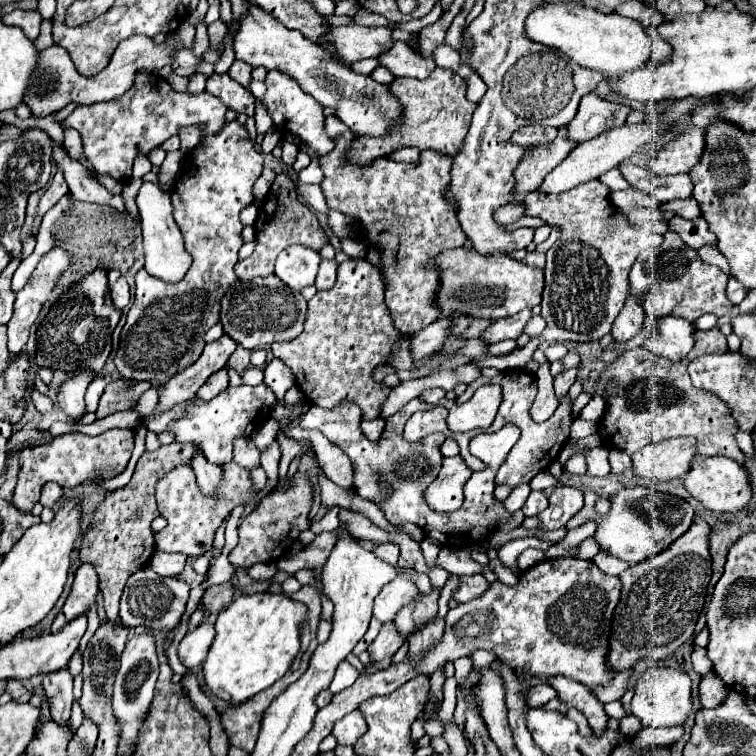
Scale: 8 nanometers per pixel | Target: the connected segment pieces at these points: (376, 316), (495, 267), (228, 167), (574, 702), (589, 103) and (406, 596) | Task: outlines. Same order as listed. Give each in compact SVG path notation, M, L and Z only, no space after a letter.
M350 258L338 266L338 280L332 290L316 292L316 296L308 300L304 332L296 336L296 340L272 344L272 354L290 366L296 376L296 386L302 388L302 394L308 398L308 402L322 408L332 408L342 400L352 400L360 406L362 420L374 420L380 416L380 408L392 388L384 382L376 382L372 374L378 366L388 364L398 340L400 332L394 328L384 304L384 282L380 272L364 258Z
M444 250L436 264L440 266L440 292L438 304L442 308L442 316L452 312L462 312L474 318L506 318L524 308L534 308L542 300L544 288L544 272L540 268L528 266L520 260L514 260L506 254L498 256L482 256L474 250Z
M238 120L228 122L216 136L204 136L202 144L196 146L190 154L190 160L186 160L182 168L182 176L172 188L172 204L174 204L174 218L184 234L184 246L186 252L192 256L192 266L186 272L184 280L178 284L168 284L164 280L156 280L154 276L148 276L144 268L136 274L136 294L134 304L128 310L126 324L122 330L120 350L114 358L114 364L118 372L126 380L146 380L152 384L162 384L162 368L178 368L182 372L184 368L192 366L196 358L200 358L204 350L204 334L218 322L220 318L220 300L224 298L224 292L232 286L236 286L238 278L234 274L234 264L238 262L238 250L242 246L242 224L240 224L240 210L252 204L252 184L262 172L264 156L254 150L254 144L246 132L246 124L240 124Z
M548 676L548 682L552 688L556 688L562 702L580 710L588 718L594 734L600 734L606 728L608 716L602 708L602 702L594 696L594 692L588 686L576 680L568 680L566 676Z
M590 92L580 100L576 116L572 118L572 122L568 122L566 136L576 142L590 140L614 126L624 124L628 112L630 112L628 106L604 100L598 94Z
M396 566L396 568L398 568L396 580L388 582L374 600L374 618L378 618L382 624L392 622L400 612L400 608L420 600L422 596L422 592L414 582L414 576L418 572L406 566Z

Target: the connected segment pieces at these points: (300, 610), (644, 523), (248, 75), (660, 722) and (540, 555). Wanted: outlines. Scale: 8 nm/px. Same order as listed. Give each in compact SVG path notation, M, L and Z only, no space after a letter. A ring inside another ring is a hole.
M246 594L224 608L216 624L202 622L194 632L186 634L178 646L178 656L186 668L196 668L204 662L204 680L212 692L226 702L242 704L254 694L270 688L288 672L296 652L300 652L304 620L306 608L286 594ZM214 634L216 638L212 642ZM204 654L208 654L206 660Z
M636 486L624 488L612 496L612 508L602 518L596 528L594 538L600 542L600 548L610 552L616 558L622 558L630 564L638 564L676 542L694 522L694 508L672 494L658 492L654 488Z
M236 60L230 70L228 70L230 78L234 78L236 82L240 82L246 90L250 90L250 82L252 82L252 66L250 64L244 64L240 60Z
M648 668L634 686L632 714L642 720L644 728L684 726L692 710L692 680L680 668Z
M528 548L524 554L518 556L518 566L522 568L522 572L526 572L528 568L532 568L534 564L538 564L542 560L546 560L546 556L540 548Z

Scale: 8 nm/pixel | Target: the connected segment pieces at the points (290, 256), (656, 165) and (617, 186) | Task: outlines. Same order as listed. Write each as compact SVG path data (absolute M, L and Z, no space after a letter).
M288 246L286 250L280 252L276 260L276 276L288 288L302 292L306 286L314 284L320 260L322 260L320 254L314 252L312 248Z
M690 126L678 140L670 142L652 158L650 170L654 174L688 174L704 152L704 130Z
M618 168L610 170L608 174L602 174L600 180L602 180L610 190L632 190L632 186L626 184L624 176L620 176L620 170L618 170Z

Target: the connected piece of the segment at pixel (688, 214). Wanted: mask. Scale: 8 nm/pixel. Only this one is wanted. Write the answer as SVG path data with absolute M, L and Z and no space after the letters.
M694 198L672 200L672 202L668 202L668 204L660 204L660 210L662 210L662 212L668 212L668 210L670 210L670 212L674 212L674 214L686 218L686 220L694 220L694 218L700 216L700 208L698 208L698 204L696 204Z

